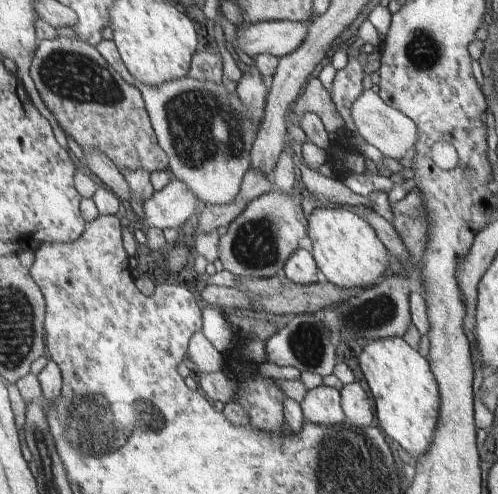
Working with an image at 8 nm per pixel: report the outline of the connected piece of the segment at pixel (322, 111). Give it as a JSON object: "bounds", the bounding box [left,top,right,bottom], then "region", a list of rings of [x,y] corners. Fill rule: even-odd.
{"bounds":[295,76,344,132],"region":[[[313,76],[299,96],[299,102],[295,106],[295,114],[299,122],[303,120],[305,112],[315,113],[323,122],[327,132],[337,132],[344,128],[344,118],[338,112],[338,108],[323,86],[323,82],[317,76]]]}

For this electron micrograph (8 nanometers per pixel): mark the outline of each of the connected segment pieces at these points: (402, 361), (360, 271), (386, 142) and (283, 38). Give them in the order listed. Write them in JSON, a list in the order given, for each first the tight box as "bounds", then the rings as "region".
[{"bounds":[359,337,441,459],"region":[[[387,337],[368,342],[359,354],[359,364],[376,404],[378,422],[386,434],[407,454],[418,459],[434,440],[435,425],[441,411],[438,383],[430,369],[413,347],[401,337]]]},{"bounds":[308,206,389,290],"region":[[[339,206],[331,209],[316,208],[309,218],[308,235],[320,270],[333,284],[343,289],[369,290],[383,280],[383,272],[389,264],[387,250],[367,219]]]},{"bounds":[352,89,418,160],"region":[[[371,89],[364,91],[354,102],[352,117],[365,142],[376,147],[383,155],[399,160],[413,152],[415,141],[418,140],[415,123],[402,111],[387,106],[379,92],[375,93],[375,90]]]},{"bounds":[236,21,309,58],"region":[[[265,21],[250,27],[236,28],[239,49],[251,58],[269,53],[285,57],[306,40],[309,24],[301,21]]]}]

